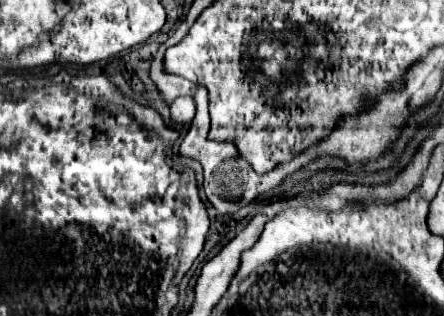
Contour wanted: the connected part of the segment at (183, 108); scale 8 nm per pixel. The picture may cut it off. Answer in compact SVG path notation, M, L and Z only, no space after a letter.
M181 96L171 104L171 118L175 122L191 122L195 116L195 100L191 96Z

